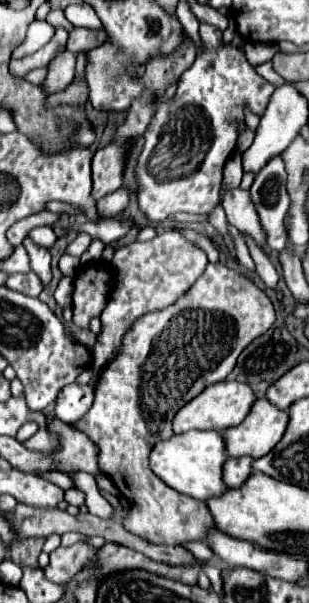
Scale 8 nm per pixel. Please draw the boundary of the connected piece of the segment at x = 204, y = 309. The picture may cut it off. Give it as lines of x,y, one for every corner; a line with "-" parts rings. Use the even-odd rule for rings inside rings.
209,264
203,276
171,306
139,316
133,326
125,332
121,340
121,350
117,356
103,368
95,384
95,402
89,412
71,424
75,430
83,432
97,448
99,470
115,482
119,492
129,500
131,508
123,516
123,526
153,542
153,544
185,544
201,540
205,542
213,530
213,518
207,512
207,504
191,496
171,490
161,482
149,468
147,454
151,446
163,438
171,438
171,420
175,412
193,400
207,386
225,380
225,376
235,368
239,354
261,334
265,334
275,322
275,308
269,296
245,274
227,268
223,264

